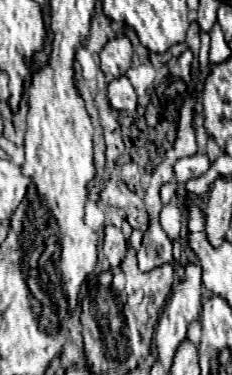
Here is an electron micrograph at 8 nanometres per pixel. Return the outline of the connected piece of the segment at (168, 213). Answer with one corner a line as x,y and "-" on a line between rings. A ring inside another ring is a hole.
167,203
161,209
161,227
169,235
171,241
179,237
181,225
183,225
183,209
177,203

